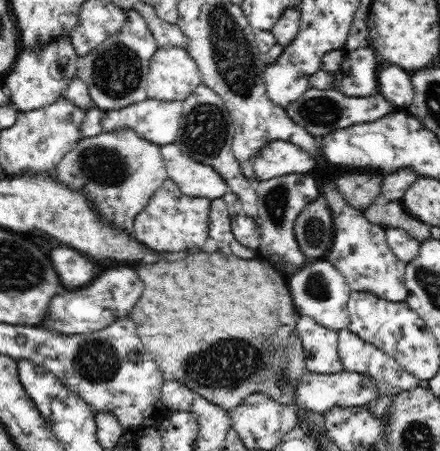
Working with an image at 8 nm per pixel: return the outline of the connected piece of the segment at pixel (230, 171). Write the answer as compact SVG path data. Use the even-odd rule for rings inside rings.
M204 84L198 85L183 100L183 114L175 140L178 148L195 161L212 166L216 173L224 178L224 182L228 183L228 192L236 194L240 199L243 214L256 220L258 215L257 182L242 175L240 163L238 163L238 160L234 157L234 151L232 151L234 132L232 115L224 106L224 100L211 88Z

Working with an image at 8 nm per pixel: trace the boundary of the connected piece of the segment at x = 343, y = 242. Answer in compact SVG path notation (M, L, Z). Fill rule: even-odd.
M326 175L322 179L324 181L318 185L318 191L333 213L335 229L333 246L324 258L330 261L346 278L353 291L372 293L378 298L390 302L404 302L408 296L408 289L405 285L407 265L390 250L386 241L386 228L370 223L363 216L363 212L348 205L344 201L344 197L337 191L334 178Z

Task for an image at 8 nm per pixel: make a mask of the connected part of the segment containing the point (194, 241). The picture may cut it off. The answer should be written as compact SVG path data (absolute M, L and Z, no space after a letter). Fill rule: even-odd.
M167 178L152 195L148 206L136 216L134 234L142 244L156 252L182 252L194 246L200 248L208 240L210 212L209 198L188 196L172 179Z

